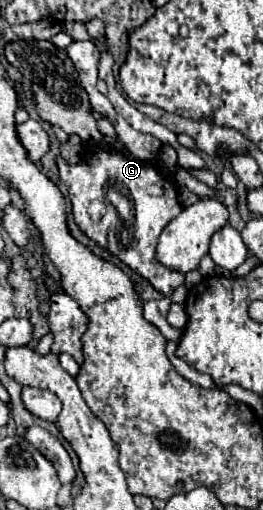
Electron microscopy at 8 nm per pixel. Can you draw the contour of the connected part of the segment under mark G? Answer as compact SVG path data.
M73 42L67 48L67 54L73 60L79 78L89 94L91 108L101 112L101 116L105 116L117 132L115 138L103 136L101 142L91 144L81 162L75 166L69 164L63 156L57 156L59 178L67 184L75 224L83 234L95 240L97 246L109 250L125 266L149 280L157 292L161 292L163 296L171 296L173 274L171 270L163 270L163 266L155 262L155 244L161 230L183 210L183 206L177 200L175 182L167 182L167 176L155 162L163 144L151 134L133 130L113 110L109 98L97 90L101 54L95 44Z

